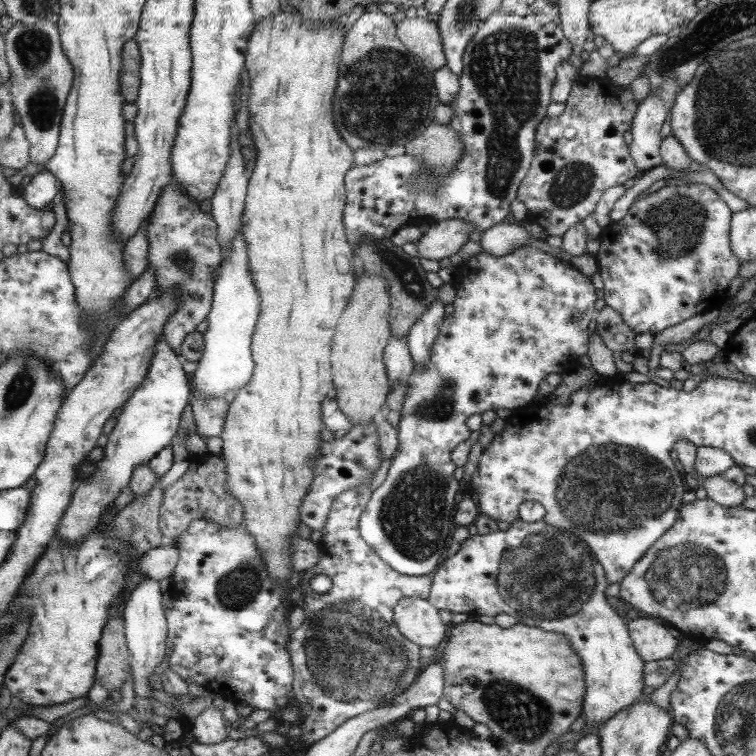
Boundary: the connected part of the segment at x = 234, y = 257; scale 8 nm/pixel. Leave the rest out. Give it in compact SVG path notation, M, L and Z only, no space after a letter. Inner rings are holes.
M240 230L229 241L229 249L225 252L226 254L222 255L222 260L219 262L220 271L214 284L215 288L212 290L212 305L207 316L207 330L202 334L204 349L197 362L197 368L191 373L194 391L204 397L223 397L226 390L235 392L235 390L243 388L251 380L254 368L251 340L260 314L260 297L251 273L249 273L248 244L245 244L245 239Z

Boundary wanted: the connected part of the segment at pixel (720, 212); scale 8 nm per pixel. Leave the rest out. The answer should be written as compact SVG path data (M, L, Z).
M686 183L680 186L667 185L643 197L643 199L633 201L623 218L619 221L611 221L609 226L600 230L600 236L597 238L599 240L599 249L593 254L593 257L597 261L597 271L604 284L600 294L605 304L620 314L621 320L634 334L649 332L652 336L657 332L661 332L664 328L675 326L675 324L679 324L679 321L687 320L687 318L691 318L696 314L718 310L728 300L727 286L729 286L729 281L737 275L737 270L739 270L739 259L733 254L732 246L728 242L730 233L729 216L732 216L731 210L719 200L719 196L715 192L711 192L709 188L705 188L705 184L701 183Z

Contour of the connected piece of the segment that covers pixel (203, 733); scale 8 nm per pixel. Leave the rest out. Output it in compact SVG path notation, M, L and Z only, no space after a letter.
M207 706L199 713L191 725L192 742L199 744L217 744L227 739L227 730L223 726L223 714L214 706Z

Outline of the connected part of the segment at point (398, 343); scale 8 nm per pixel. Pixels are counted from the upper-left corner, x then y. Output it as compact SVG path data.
M403 336L401 338L390 337L388 345L384 348L383 361L387 369L390 389L393 384L407 384L414 364Z

